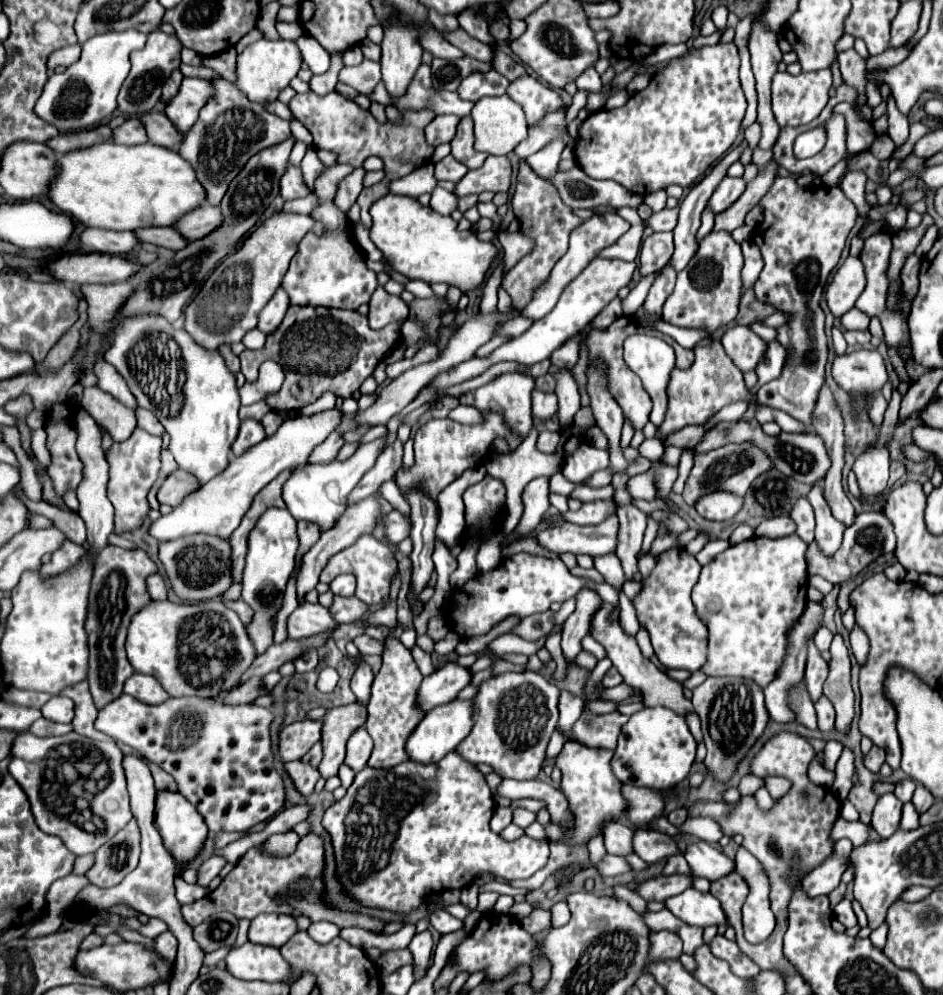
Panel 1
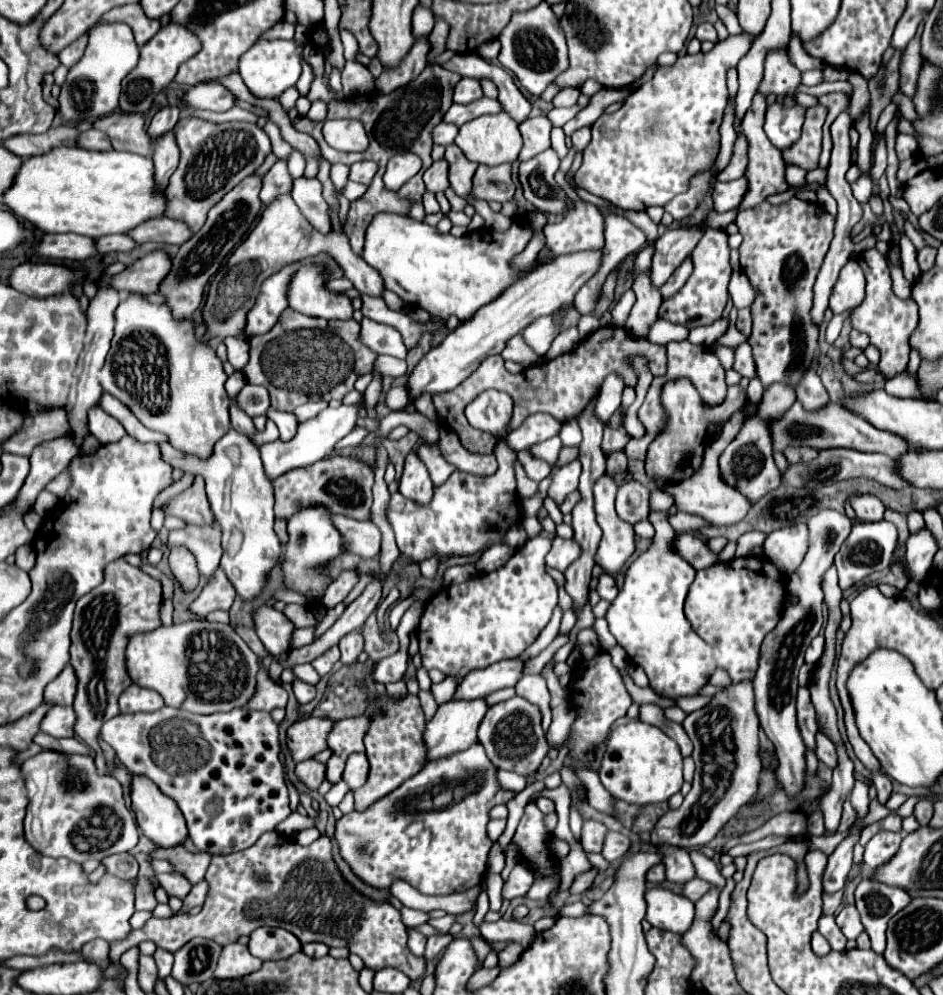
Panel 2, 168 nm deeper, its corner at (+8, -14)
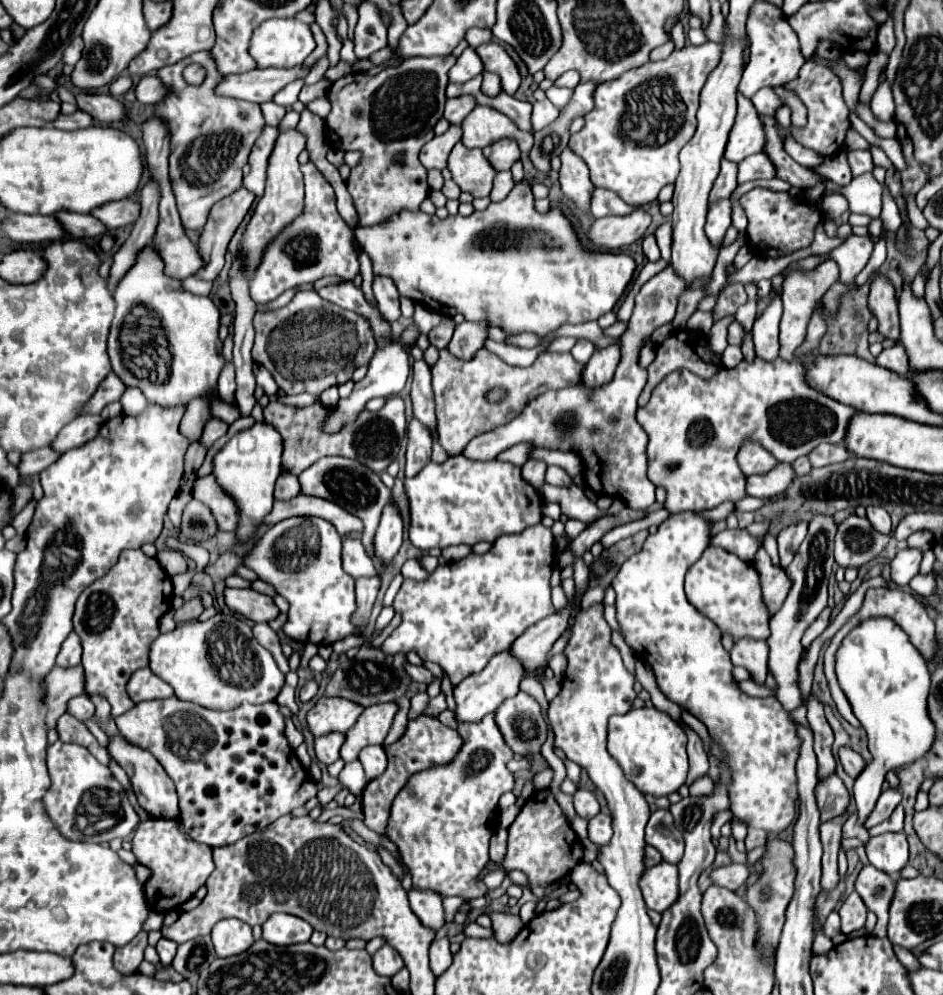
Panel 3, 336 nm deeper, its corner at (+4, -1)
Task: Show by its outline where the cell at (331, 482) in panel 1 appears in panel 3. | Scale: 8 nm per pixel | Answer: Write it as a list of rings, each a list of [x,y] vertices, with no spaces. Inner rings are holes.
[[[290,517],[272,525],[242,557],[242,565],[258,573],[288,601],[288,619],[282,631],[298,643],[334,645],[356,633],[352,615],[356,611],[354,577],[342,569],[342,537],[334,525],[318,517]]]

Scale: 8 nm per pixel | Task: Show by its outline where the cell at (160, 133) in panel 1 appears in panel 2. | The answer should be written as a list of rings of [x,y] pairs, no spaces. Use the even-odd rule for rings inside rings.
[[[114,112],[106,118],[94,122],[96,130],[110,136],[114,150],[132,152],[140,156],[152,156],[152,138],[146,130],[146,122],[140,114],[120,114]]]

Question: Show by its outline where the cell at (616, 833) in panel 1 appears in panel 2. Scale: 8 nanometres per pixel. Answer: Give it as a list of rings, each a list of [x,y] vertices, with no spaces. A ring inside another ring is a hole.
[[[586,820],[584,822],[584,828],[582,828],[582,848],[586,852],[596,852],[600,854],[602,852],[602,846],[604,846],[604,838],[606,838],[606,826],[600,824],[600,822],[594,822],[594,820]]]

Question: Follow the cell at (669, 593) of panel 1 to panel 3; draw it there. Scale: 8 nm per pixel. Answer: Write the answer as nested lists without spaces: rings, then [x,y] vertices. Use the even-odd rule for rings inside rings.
[[[682,511],[670,515],[658,527],[658,531],[646,539],[642,551],[620,565],[616,577],[612,579],[612,589],[616,591],[616,615],[624,631],[626,643],[640,659],[648,661],[660,691],[670,701],[700,719],[708,727],[710,737],[714,737],[714,741],[718,741],[720,749],[726,753],[726,763],[732,777],[728,785],[730,811],[742,823],[746,823],[748,835],[744,843],[746,851],[752,851],[758,845],[766,845],[770,833],[780,833],[788,829],[790,823],[796,819],[798,779],[794,767],[802,741],[796,733],[794,721],[776,697],[758,699],[748,697],[740,691],[738,683],[732,677],[730,653],[720,643],[720,629],[708,617],[702,617],[702,613],[698,613],[698,609],[694,609],[684,595],[684,575],[688,567],[694,565],[700,559],[702,551],[708,547],[712,525],[714,521],[706,519],[696,511]]]

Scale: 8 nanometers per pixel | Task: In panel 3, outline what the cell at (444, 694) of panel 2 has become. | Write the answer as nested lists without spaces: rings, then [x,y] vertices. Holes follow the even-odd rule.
[[[440,693],[438,697],[430,699],[430,703],[428,703],[428,707],[424,709],[422,715],[426,715],[426,717],[438,717],[444,709],[446,709],[446,701],[444,701],[444,693]]]

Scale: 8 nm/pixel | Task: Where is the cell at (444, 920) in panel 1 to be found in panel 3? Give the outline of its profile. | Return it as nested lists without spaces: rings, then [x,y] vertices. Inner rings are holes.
[[[436,939],[430,947],[430,971],[434,977],[440,977],[452,963],[452,953],[450,953],[450,943],[448,939]]]

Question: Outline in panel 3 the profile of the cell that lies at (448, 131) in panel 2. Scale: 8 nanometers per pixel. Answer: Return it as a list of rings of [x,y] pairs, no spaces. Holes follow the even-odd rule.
[[[460,95],[460,97],[448,99],[448,101],[446,101],[446,109],[444,109],[444,117],[446,117],[450,123],[458,125],[458,123],[462,123],[462,121],[466,119],[466,115],[468,115],[476,105],[478,105],[478,103],[476,103],[474,95]]]

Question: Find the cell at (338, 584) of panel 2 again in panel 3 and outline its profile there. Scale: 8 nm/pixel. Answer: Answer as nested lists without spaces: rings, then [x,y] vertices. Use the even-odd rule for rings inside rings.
[[[352,535],[352,537],[346,537],[342,541],[342,565],[346,567],[346,571],[352,575],[352,577],[362,577],[362,575],[378,575],[370,557],[366,555],[364,551],[364,545],[362,541]]]

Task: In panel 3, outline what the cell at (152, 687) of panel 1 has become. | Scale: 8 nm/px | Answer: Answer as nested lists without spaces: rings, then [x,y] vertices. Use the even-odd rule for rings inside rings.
[[[148,667],[138,669],[130,677],[126,689],[134,703],[148,701],[148,699],[166,699],[166,697],[174,695],[174,689],[166,681],[162,681],[158,675],[154,675]]]

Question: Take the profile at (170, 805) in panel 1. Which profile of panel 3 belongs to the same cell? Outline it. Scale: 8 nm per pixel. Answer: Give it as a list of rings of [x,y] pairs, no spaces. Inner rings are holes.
[[[120,735],[110,737],[106,749],[108,749],[108,755],[128,773],[128,779],[132,781],[134,793],[138,797],[138,803],[148,815],[162,817],[162,819],[176,819],[180,815],[174,785],[170,785],[170,777],[166,777],[164,767],[158,763],[158,759],[150,751],[140,749],[140,747],[132,745],[132,743],[126,743],[126,739],[120,737]]]

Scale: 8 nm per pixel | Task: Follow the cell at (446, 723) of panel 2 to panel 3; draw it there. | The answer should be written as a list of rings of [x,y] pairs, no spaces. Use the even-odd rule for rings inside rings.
[[[504,649],[496,653],[488,665],[480,673],[468,675],[462,683],[454,687],[454,697],[456,697],[456,717],[458,721],[482,721],[488,713],[494,713],[504,699],[514,697],[520,691],[520,683],[526,677],[526,669],[522,667],[520,659],[516,659],[510,649]]]

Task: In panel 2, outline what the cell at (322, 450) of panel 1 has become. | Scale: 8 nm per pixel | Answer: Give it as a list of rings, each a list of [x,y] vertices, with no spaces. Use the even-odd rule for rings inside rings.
[[[354,428],[348,436],[344,436],[340,442],[338,442],[338,446],[334,446],[334,450],[342,450],[342,448],[348,448],[348,446],[356,446],[358,442],[362,442],[362,438],[366,436],[368,432],[364,430],[364,428]]]

